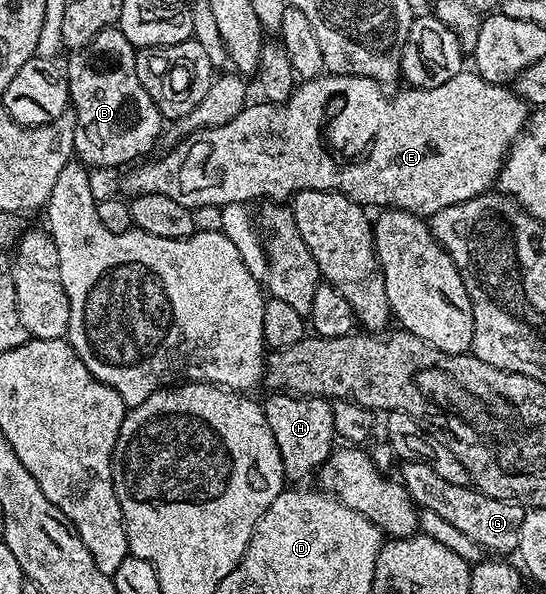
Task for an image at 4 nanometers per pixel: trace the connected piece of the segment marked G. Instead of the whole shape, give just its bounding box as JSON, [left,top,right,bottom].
[402,461,525,557]

